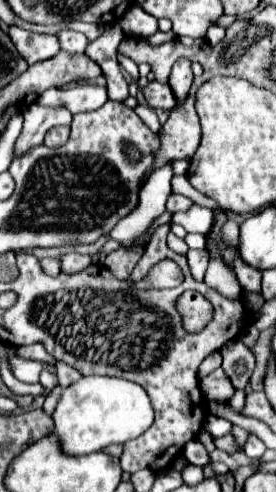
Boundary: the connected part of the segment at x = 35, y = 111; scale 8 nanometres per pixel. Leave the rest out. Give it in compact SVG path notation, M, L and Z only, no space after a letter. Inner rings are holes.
M32 104L30 108L26 108L24 112L24 130L20 134L20 138L16 140L16 156L20 156L22 152L26 152L26 148L38 146L42 144L46 132L54 126L68 126L72 122L72 114L60 106L60 108L50 108L50 106L40 106L40 104Z

